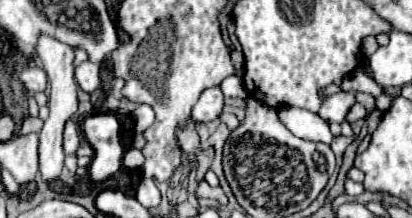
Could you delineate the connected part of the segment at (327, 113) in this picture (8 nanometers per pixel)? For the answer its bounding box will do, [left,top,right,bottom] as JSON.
[319,91,355,123]

